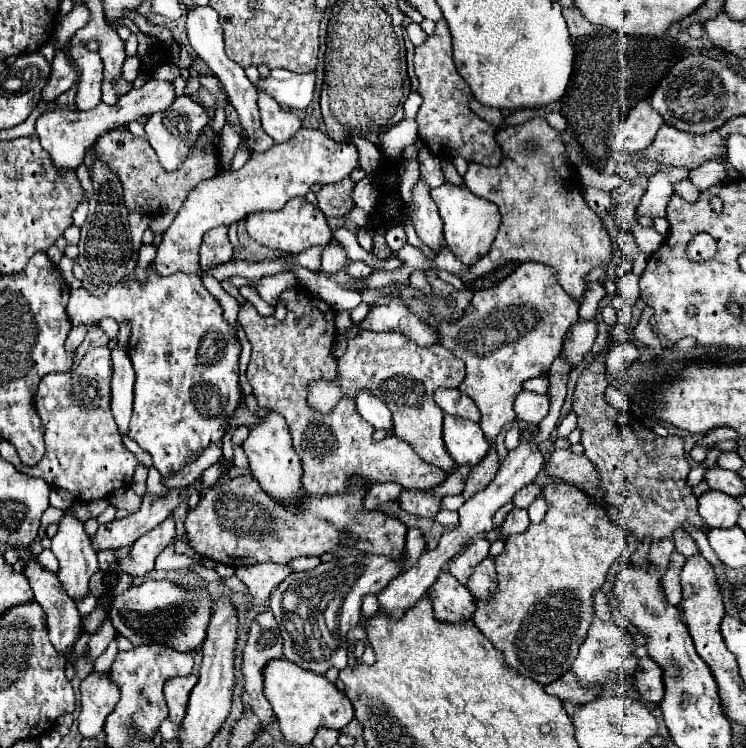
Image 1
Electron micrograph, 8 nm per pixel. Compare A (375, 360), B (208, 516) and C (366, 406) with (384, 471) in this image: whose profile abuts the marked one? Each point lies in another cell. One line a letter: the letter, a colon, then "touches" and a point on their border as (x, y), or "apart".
A: touches (319, 379)
B: touches (344, 492)
C: touches (362, 416)

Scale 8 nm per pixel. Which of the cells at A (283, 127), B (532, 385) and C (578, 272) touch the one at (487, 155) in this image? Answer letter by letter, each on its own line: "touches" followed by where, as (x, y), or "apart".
A: apart
B: apart
C: touches (500, 149)

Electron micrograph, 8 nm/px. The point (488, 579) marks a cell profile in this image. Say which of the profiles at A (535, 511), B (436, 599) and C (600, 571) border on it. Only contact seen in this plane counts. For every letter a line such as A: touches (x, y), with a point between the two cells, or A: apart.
A: apart
B: touches (470, 593)
C: touches (498, 583)

